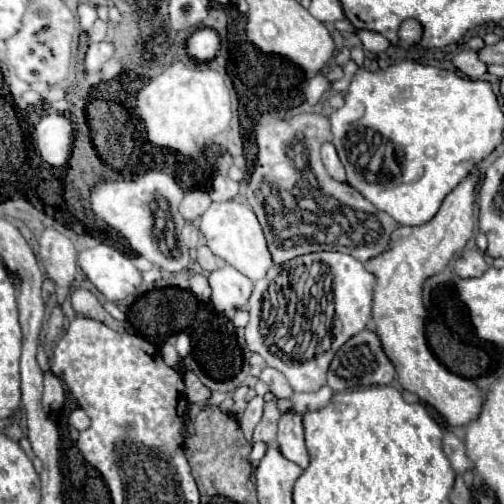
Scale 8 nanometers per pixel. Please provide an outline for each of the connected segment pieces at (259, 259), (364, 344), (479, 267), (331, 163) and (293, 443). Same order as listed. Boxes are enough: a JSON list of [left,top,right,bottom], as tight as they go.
[[199,199,273,281],[327,331,395,391],[455,251,487,279],[321,143,345,181],[277,411,309,469]]

